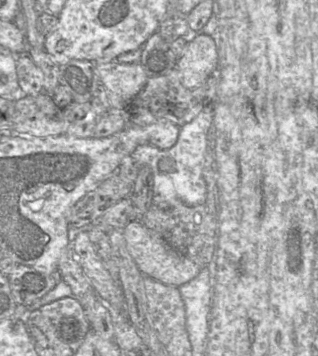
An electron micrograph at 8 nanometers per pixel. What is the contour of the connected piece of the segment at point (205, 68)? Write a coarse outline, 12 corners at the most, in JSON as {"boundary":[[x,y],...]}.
{"boundary":[[193,33],[174,67],[194,89],[219,62],[214,37]]}

